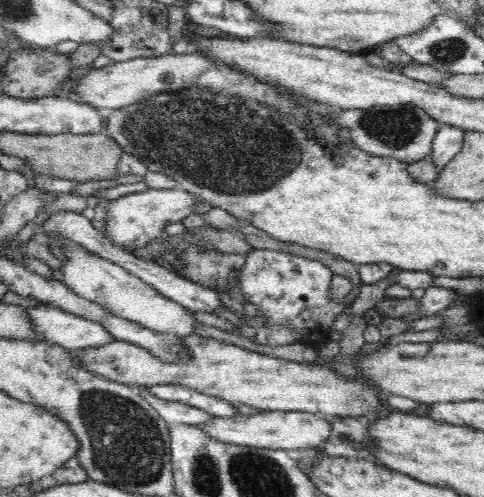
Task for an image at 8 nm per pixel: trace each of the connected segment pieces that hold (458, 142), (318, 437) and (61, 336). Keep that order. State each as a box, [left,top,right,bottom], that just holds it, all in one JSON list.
[[430,125,465,171],[197,410,331,451],[26,305,115,353]]

